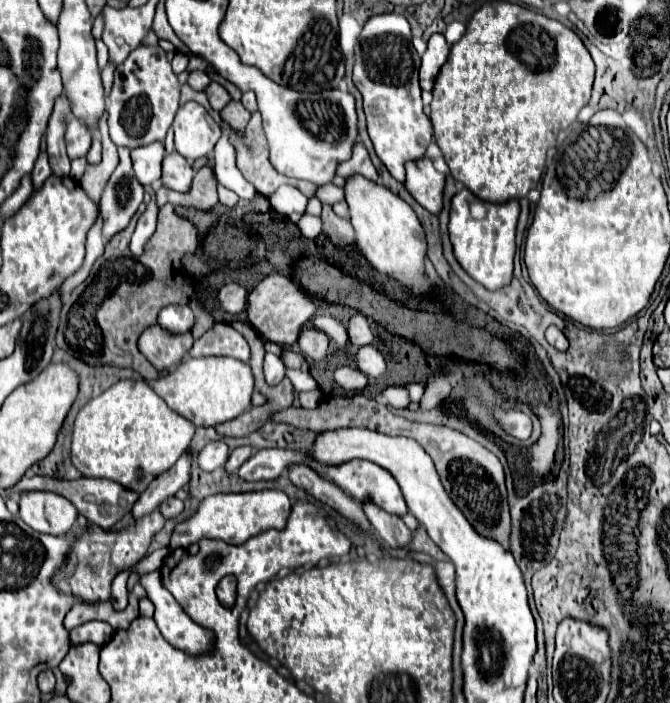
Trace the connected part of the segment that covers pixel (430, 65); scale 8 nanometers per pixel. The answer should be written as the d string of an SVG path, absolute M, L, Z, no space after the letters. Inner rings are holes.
M432 34L428 40L428 48L422 56L422 66L420 66L420 88L422 90L432 90L434 80L442 68L442 64L448 60L450 46L444 40L442 34Z

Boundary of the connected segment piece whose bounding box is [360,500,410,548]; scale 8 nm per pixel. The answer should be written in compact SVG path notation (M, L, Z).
M364 500L360 506L362 506L362 510L364 510L368 522L372 524L374 532L376 532L388 546L392 546L392 548L408 546L408 542L410 542L410 530L406 528L406 524L402 522L400 516L382 510L380 506L376 506L376 504L370 502L370 500Z

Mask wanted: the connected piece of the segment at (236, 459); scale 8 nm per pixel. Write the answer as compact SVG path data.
M236 448L236 450L230 454L228 462L226 462L226 472L228 472L228 474L238 472L238 468L240 468L250 456L252 456L252 448Z

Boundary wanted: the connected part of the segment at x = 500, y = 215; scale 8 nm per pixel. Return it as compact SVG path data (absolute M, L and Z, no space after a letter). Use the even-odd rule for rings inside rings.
M462 188L452 198L450 222L448 222L452 250L454 250L456 260L468 272L470 278L474 278L478 284L482 284L488 290L500 290L512 278L514 232L516 232L516 222L518 222L518 214L520 214L520 204L518 204L518 200L508 200L504 204L490 204L488 202L486 204L488 216L484 220L474 220L468 210L472 200L476 200L476 196L466 188Z

